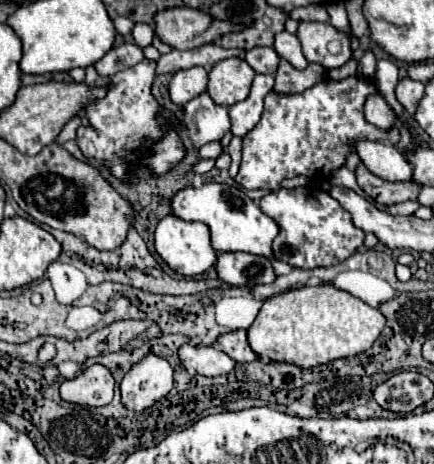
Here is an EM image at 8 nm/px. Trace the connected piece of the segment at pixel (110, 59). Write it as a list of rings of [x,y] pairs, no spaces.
[[[123,44],[123,46],[117,46],[113,50],[109,50],[97,64],[95,64],[95,70],[99,76],[113,76],[117,72],[123,72],[131,66],[135,66],[139,60],[143,60],[143,50],[139,50],[139,46],[135,44]]]

